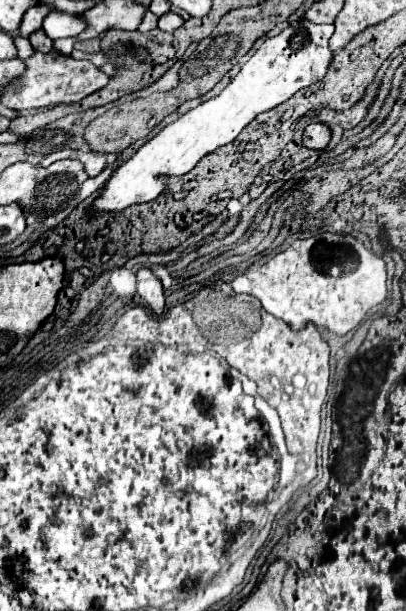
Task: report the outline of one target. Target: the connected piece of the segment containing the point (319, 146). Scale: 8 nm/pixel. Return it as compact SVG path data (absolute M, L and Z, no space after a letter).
M311 123L305 127L303 145L313 151L323 151L331 141L331 129L325 123Z

